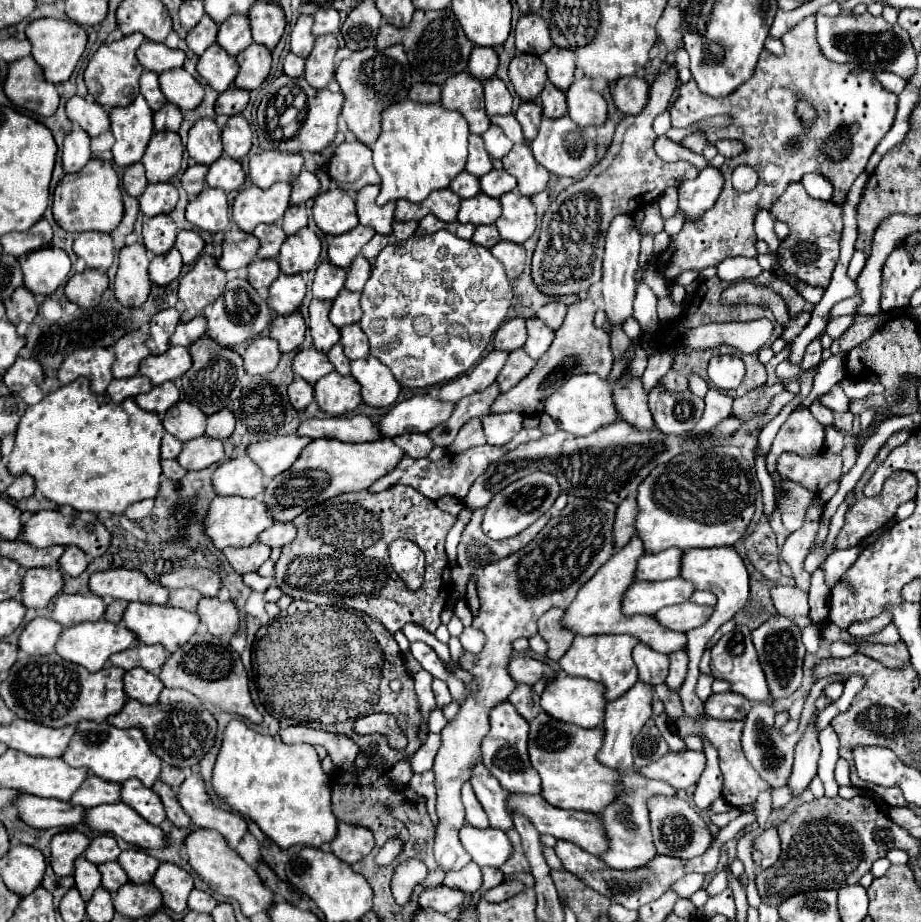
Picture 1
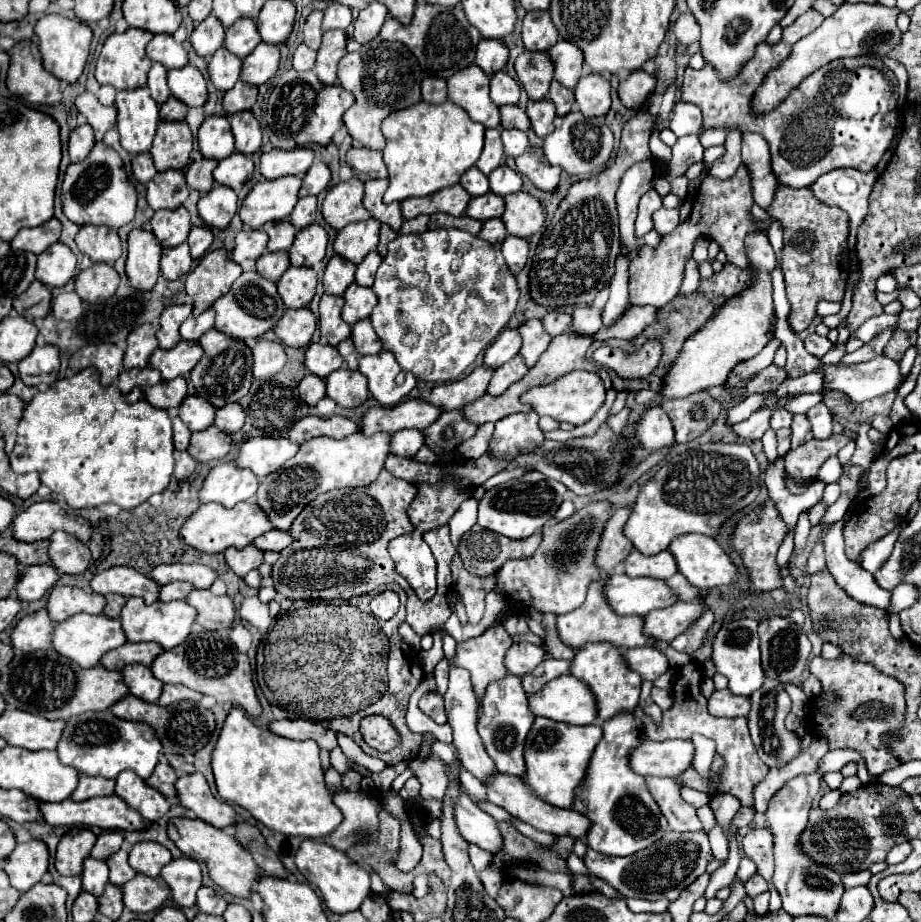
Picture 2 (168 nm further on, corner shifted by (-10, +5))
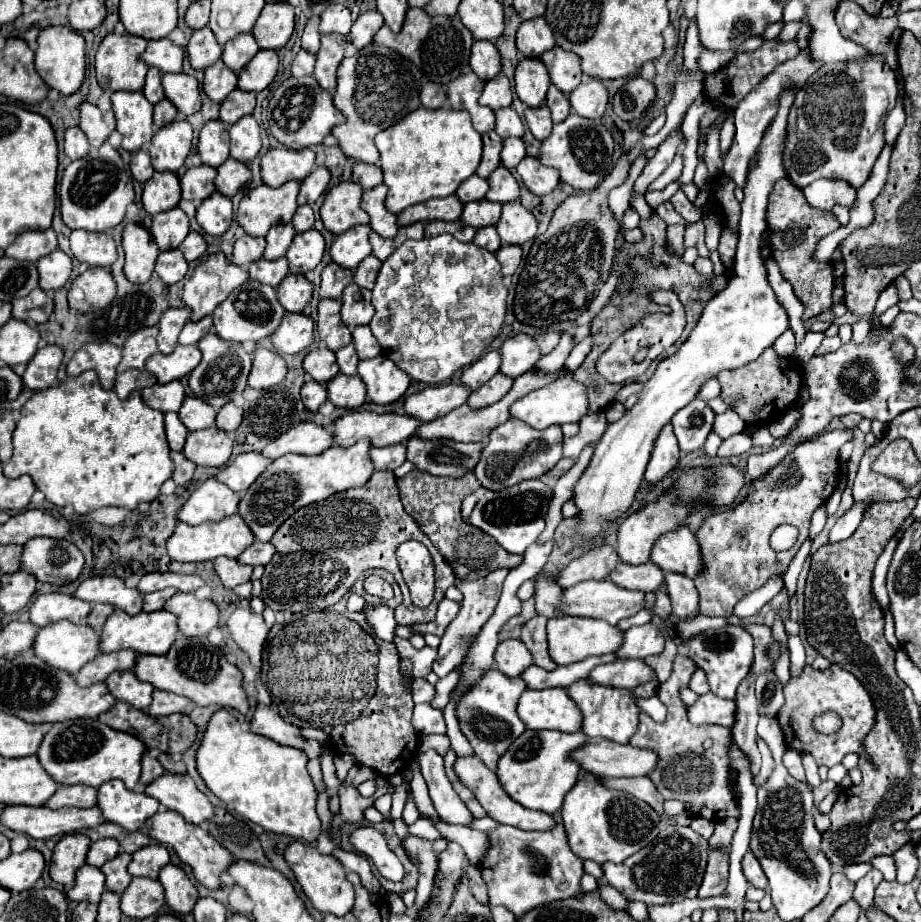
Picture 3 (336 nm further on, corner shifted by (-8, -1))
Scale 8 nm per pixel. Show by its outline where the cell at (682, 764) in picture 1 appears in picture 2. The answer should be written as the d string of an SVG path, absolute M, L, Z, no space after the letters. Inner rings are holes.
M645 740L631 752L631 768L641 776L679 778L691 764L695 746L691 740Z

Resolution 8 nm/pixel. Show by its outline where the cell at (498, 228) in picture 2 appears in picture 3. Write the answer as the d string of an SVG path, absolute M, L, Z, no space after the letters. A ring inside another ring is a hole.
M495 226L479 228L477 234L475 234L475 238L473 238L473 242L475 242L477 246L481 246L481 248L487 248L489 252L497 252L499 246L501 246L501 240L499 240L499 236L497 236L497 232L495 232Z

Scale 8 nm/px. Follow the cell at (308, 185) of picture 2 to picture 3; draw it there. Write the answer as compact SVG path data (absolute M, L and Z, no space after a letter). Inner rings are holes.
M317 166L317 168L301 182L301 192L299 192L297 204L299 204L299 206L303 206L303 204L313 204L313 202L327 190L329 180L331 180L329 170Z

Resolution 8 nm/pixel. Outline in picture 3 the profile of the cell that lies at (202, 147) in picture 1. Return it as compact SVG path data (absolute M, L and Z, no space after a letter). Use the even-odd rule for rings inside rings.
M221 120L207 122L199 132L197 154L207 166L221 166L229 158L229 132Z

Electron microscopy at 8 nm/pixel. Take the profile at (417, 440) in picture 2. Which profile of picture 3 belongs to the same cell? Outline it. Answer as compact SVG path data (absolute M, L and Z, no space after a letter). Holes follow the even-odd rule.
M393 444L387 448L371 448L369 456L375 470L395 470L405 462L405 444Z

